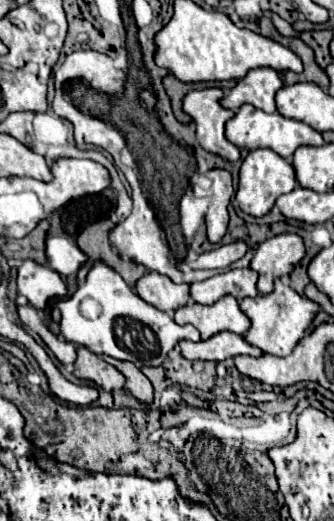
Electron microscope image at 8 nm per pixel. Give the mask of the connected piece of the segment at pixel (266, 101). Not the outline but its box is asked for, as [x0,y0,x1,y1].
[220,68,282,112]

